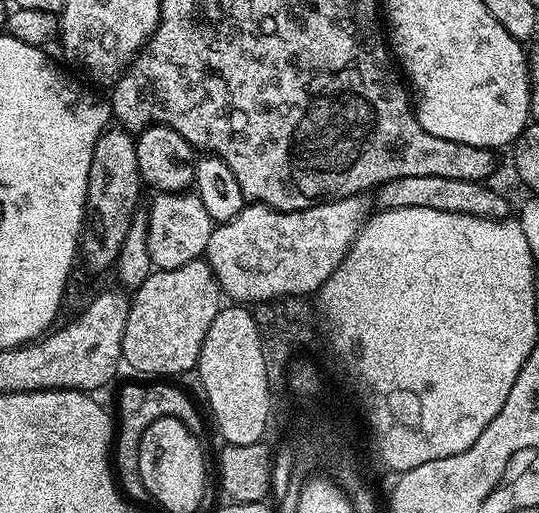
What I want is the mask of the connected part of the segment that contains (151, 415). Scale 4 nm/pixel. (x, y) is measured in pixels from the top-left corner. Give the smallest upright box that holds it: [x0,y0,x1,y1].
[114,381,204,461]

